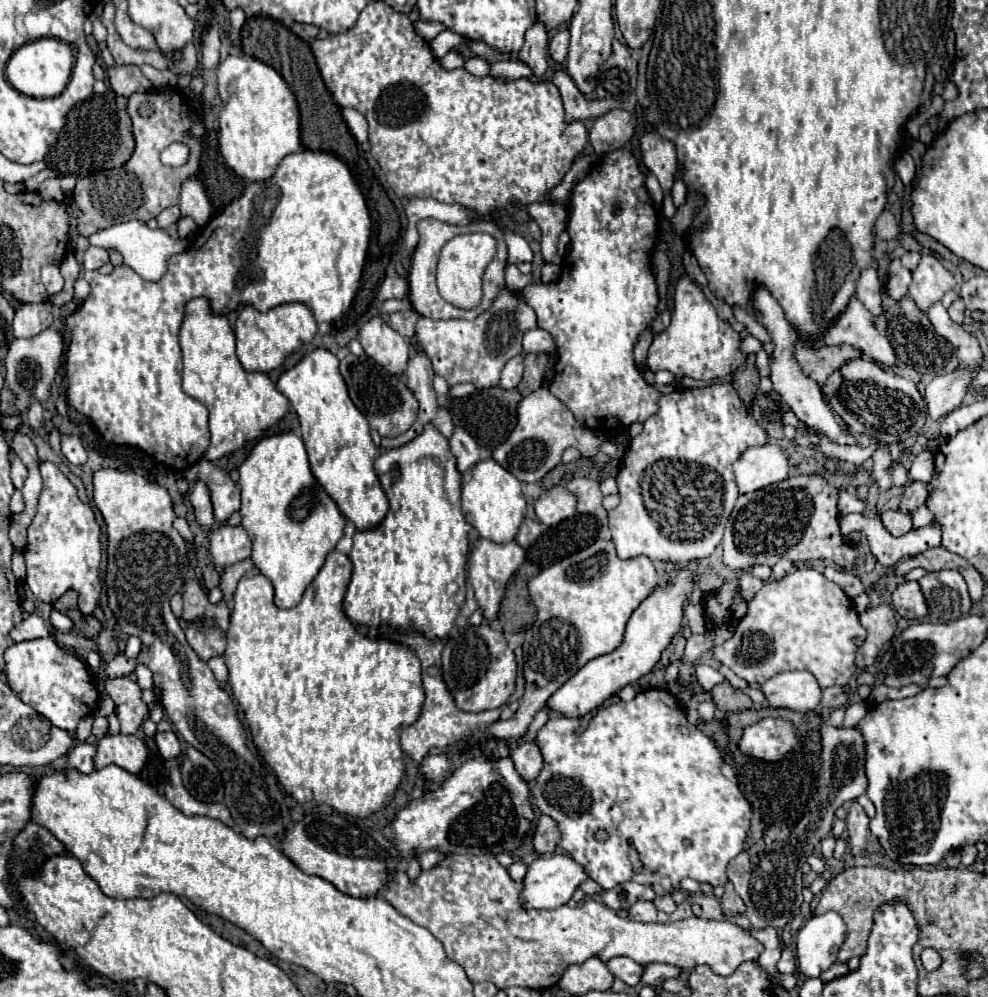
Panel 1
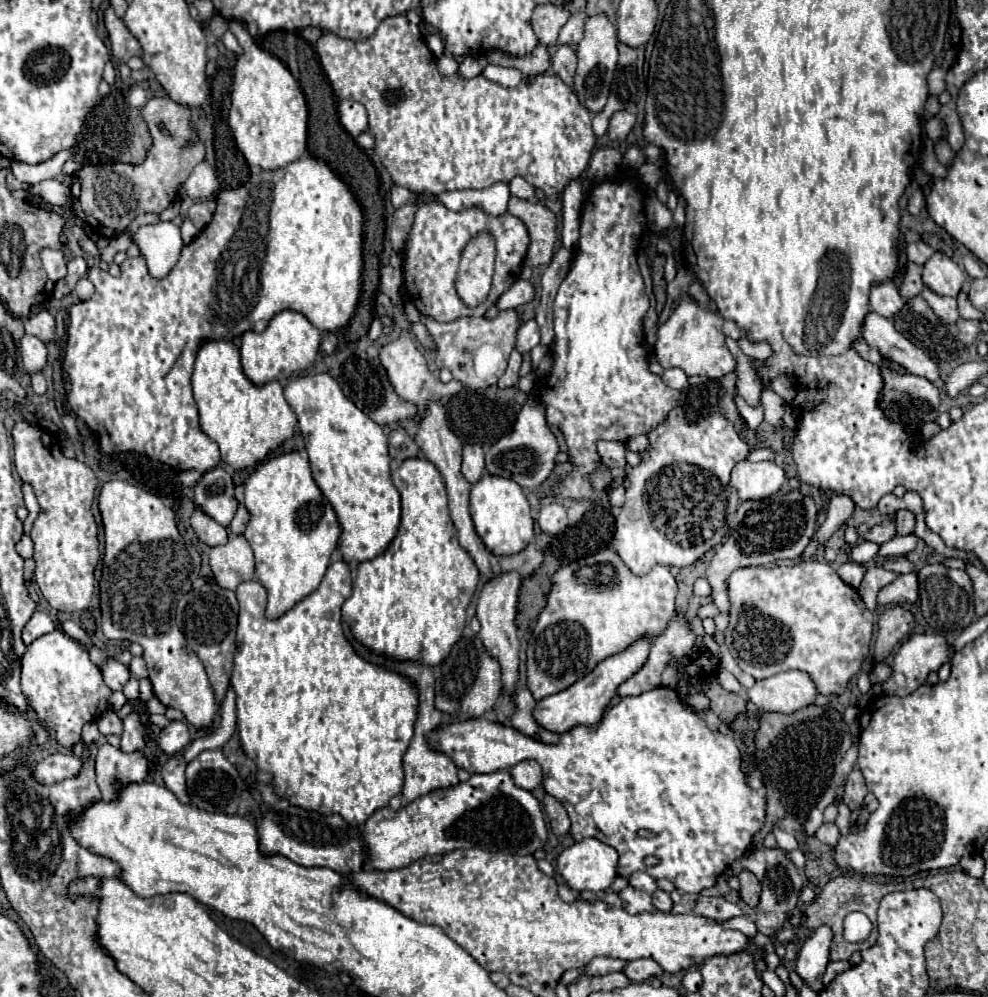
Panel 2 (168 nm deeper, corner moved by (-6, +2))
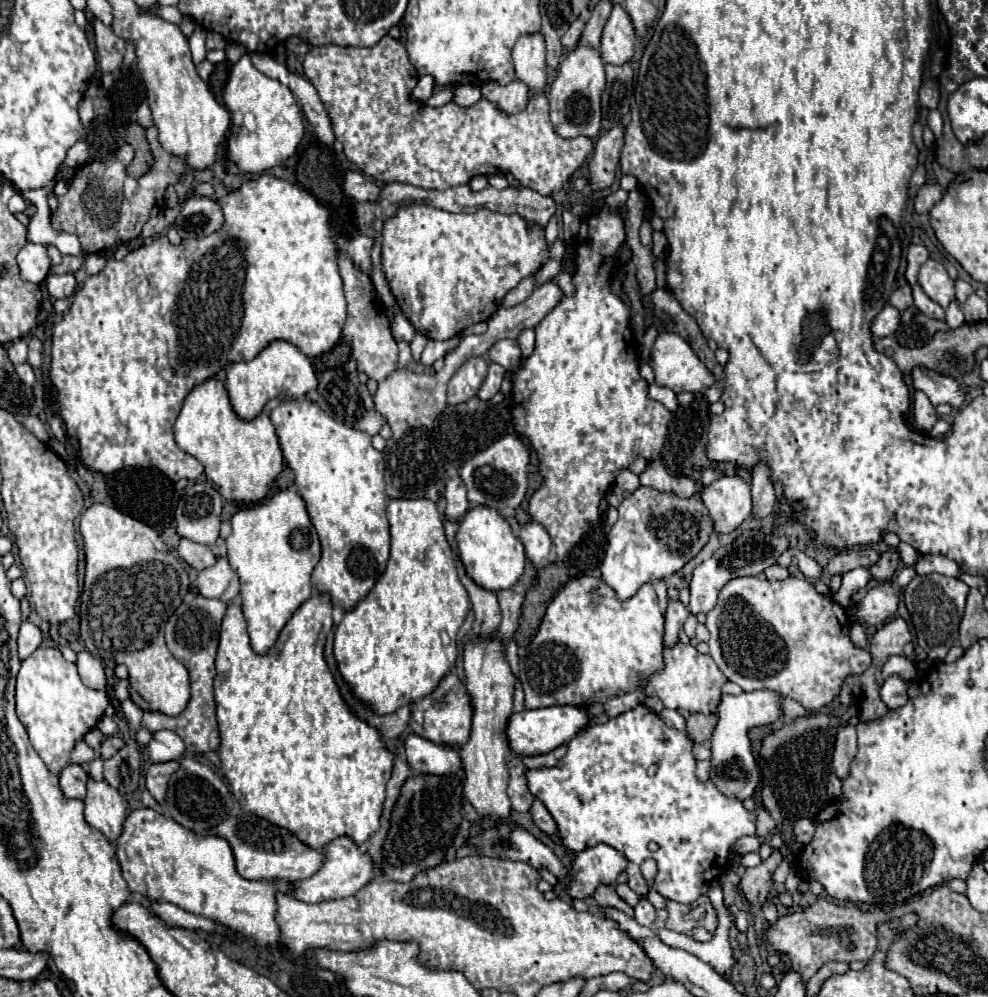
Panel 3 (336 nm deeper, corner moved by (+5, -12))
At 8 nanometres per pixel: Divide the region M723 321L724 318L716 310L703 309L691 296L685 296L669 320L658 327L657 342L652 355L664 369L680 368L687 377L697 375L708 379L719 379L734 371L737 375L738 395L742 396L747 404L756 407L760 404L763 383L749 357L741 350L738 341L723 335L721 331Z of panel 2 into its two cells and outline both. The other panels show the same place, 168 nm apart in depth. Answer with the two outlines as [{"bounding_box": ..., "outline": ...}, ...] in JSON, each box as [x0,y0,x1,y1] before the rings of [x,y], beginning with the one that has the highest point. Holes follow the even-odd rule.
[{"bounding_box":[652,296,736,379],"outline":[[[685,296],[674,309],[669,320],[659,326],[657,342],[652,350],[664,368],[680,368],[687,377],[702,376],[719,379],[735,371],[736,360],[726,345],[722,326],[724,318],[716,310],[703,309],[691,296]]]},{"bounding_box":[726,337,763,406],"outline":[[[727,337],[726,345],[736,360],[734,372],[737,375],[736,387],[738,395],[742,396],[750,406],[758,406],[763,383],[757,369],[753,367],[749,357],[741,350],[737,340]]]}]

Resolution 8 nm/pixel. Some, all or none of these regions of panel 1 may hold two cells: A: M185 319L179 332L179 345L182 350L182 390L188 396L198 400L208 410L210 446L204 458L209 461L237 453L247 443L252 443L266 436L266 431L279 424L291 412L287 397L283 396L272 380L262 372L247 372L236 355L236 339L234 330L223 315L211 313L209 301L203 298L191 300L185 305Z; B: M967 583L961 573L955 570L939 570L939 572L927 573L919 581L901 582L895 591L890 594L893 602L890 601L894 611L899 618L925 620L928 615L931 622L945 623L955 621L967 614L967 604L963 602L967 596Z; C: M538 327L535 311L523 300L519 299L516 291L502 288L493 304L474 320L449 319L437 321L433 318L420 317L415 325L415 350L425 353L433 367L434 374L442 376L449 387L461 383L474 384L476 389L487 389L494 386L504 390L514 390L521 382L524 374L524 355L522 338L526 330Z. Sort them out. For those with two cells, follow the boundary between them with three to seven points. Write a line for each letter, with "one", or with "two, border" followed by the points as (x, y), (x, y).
A: one
B: two, border (918, 581), (917, 583), (926, 603), (928, 614)
C: two, border (522, 354), (513, 355), (504, 364), (499, 374), (498, 384)

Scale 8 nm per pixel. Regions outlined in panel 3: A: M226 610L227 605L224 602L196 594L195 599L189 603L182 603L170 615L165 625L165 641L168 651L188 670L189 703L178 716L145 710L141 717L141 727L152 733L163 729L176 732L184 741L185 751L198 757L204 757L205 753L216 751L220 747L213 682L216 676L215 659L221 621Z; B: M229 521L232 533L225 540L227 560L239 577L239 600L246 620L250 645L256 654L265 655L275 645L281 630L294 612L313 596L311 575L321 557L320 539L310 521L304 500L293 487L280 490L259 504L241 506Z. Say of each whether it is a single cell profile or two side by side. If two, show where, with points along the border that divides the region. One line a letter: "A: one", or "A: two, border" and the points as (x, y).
A: one
B: one

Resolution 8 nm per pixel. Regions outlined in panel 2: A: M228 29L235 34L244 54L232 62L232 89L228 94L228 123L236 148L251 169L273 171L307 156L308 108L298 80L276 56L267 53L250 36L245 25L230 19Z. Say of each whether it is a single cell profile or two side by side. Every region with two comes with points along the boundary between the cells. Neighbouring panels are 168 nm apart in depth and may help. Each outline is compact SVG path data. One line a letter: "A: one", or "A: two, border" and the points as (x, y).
A: one

